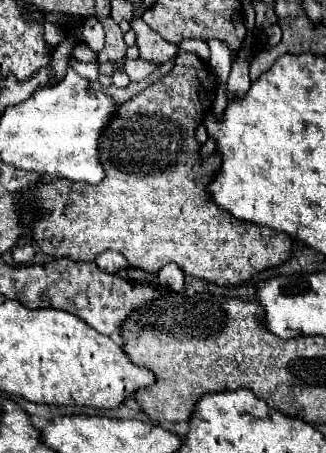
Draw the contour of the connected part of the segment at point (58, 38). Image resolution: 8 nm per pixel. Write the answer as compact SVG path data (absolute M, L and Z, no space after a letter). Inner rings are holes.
M45 22L43 26L44 38L49 45L57 46L57 44L64 40L65 33L59 25L50 22Z

